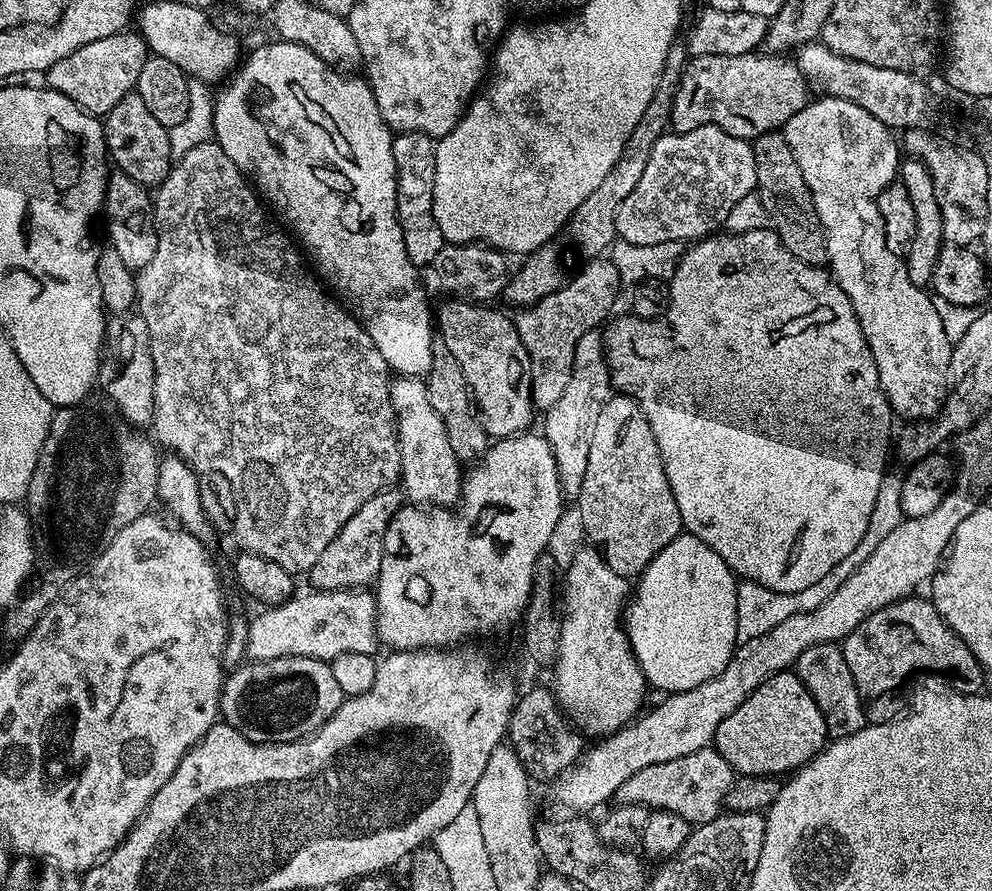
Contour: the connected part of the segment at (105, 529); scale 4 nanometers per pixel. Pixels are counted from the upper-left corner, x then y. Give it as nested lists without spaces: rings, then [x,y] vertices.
[[[104,398],[101,401],[101,404],[81,402],[60,406],[52,413],[48,437],[40,451],[38,466],[34,466],[34,478],[30,478],[26,511],[33,529],[38,530],[39,535],[41,532],[44,536],[64,536],[64,545],[60,548],[61,554],[64,555],[64,564],[58,565],[53,572],[46,573],[41,584],[33,583],[16,603],[3,613],[4,636],[12,640],[11,642],[28,636],[44,611],[54,602],[54,598],[58,598],[61,588],[80,575],[93,551],[92,544],[99,545],[101,542],[113,540],[123,528],[130,526],[130,522],[140,516],[149,515],[151,508],[148,507],[157,503],[156,491],[161,462],[161,457],[156,456],[157,445],[149,437],[148,441],[143,431],[134,430],[132,425],[126,423],[111,400]]]

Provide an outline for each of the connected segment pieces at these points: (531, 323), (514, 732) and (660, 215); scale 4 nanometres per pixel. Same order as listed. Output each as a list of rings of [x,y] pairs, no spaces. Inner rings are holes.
[[[597,258],[587,261],[583,266],[585,268],[573,280],[571,277],[564,287],[551,292],[549,296],[543,296],[537,304],[519,309],[515,317],[522,346],[526,346],[528,351],[532,374],[532,403],[540,410],[546,410],[554,406],[554,402],[558,402],[570,382],[570,370],[574,366],[574,346],[578,346],[578,338],[609,319],[608,311],[615,306],[616,295],[622,291],[620,275],[611,259]]]
[[[534,688],[517,699],[512,709],[507,735],[510,746],[535,779],[555,779],[579,760],[586,746],[582,740],[583,735],[575,727],[568,725],[553,691],[544,688]]]
[[[698,126],[689,132],[664,133],[654,142],[654,150],[650,150],[650,162],[646,162],[646,170],[642,170],[642,178],[638,178],[638,186],[630,190],[626,202],[618,206],[616,211],[617,237],[638,246],[658,246],[658,242],[695,242],[703,240],[715,233],[716,228],[725,223],[734,210],[734,206],[746,194],[754,191],[756,171],[754,170],[754,154],[749,141],[734,138],[726,134],[718,126]]]

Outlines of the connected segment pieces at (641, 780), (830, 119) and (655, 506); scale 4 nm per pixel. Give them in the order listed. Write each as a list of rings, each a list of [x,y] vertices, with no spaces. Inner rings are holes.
[[[709,746],[694,754],[686,754],[682,758],[670,758],[670,762],[654,762],[654,766],[646,766],[638,770],[622,786],[618,786],[614,800],[617,805],[643,804],[649,810],[676,812],[693,826],[709,824],[714,817],[721,815],[724,799],[734,779],[734,770],[717,752]]]
[[[821,95],[809,99],[805,108],[785,122],[782,131],[786,142],[790,142],[790,150],[794,150],[794,158],[798,158],[802,178],[806,178],[806,186],[812,191],[814,206],[824,227],[830,275],[846,298],[850,298],[850,306],[854,306],[858,326],[862,326],[874,366],[878,366],[878,382],[888,404],[897,417],[905,416],[908,422],[936,417],[949,394],[953,344],[946,338],[932,296],[921,285],[910,282],[907,263],[890,250],[884,233],[880,193],[897,179],[902,163],[902,148],[897,137],[896,140],[892,137],[895,136],[893,129],[878,122],[870,110],[862,110],[862,106],[854,102]]]
[[[609,395],[608,401],[598,410],[598,418],[592,424],[590,434],[590,459],[586,461],[586,478],[582,478],[582,490],[574,504],[580,507],[580,524],[591,543],[602,553],[605,564],[625,578],[639,577],[650,562],[674,538],[680,535],[684,523],[678,514],[678,502],[674,502],[674,490],[666,482],[666,470],[662,466],[662,454],[658,442],[654,442],[654,430],[646,422],[646,414],[628,396]]]

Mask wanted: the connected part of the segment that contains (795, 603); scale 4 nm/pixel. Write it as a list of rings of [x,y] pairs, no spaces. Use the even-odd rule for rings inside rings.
[[[888,470],[884,472],[882,486],[878,486],[878,498],[874,501],[874,510],[870,513],[870,523],[866,525],[866,534],[862,534],[858,546],[854,546],[854,550],[850,554],[846,554],[846,558],[842,558],[842,562],[838,562],[838,566],[834,566],[834,570],[830,570],[830,574],[826,574],[826,578],[818,578],[818,582],[814,582],[814,586],[801,592],[779,592],[770,590],[761,584],[755,584],[753,580],[737,583],[737,641],[743,642],[758,638],[762,634],[774,630],[774,626],[778,626],[778,622],[786,622],[786,618],[790,618],[794,614],[809,612],[822,606],[822,602],[826,602],[826,598],[830,598],[830,594],[834,594],[834,590],[838,590],[838,586],[842,586],[842,582],[846,582],[846,578],[850,578],[850,574],[854,574],[858,570],[858,566],[862,566],[862,562],[866,562],[866,558],[870,558],[870,554],[874,554],[875,548],[906,518],[902,510],[903,481],[903,471],[891,472]]]

